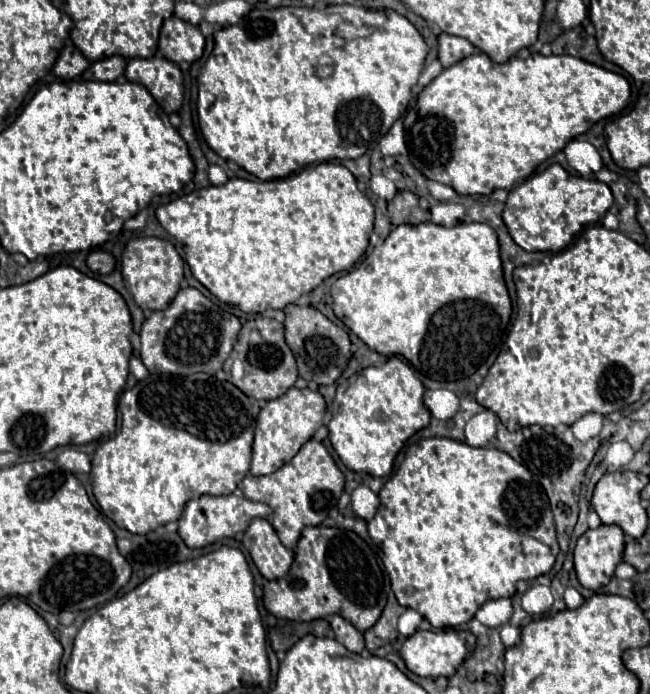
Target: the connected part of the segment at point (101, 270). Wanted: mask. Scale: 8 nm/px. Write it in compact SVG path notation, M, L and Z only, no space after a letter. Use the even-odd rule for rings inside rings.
M92 250L90 254L88 254L88 258L86 258L86 264L88 264L88 268L94 272L94 274L110 274L112 270L114 270L114 264L116 264L116 260L114 260L114 256L112 254L108 254L108 252L102 252L102 250Z

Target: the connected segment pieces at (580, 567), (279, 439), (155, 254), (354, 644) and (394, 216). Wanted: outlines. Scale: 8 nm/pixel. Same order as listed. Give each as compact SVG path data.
M598 526L586 530L574 548L574 570L584 588L598 590L606 586L614 568L622 562L624 532L618 526Z
M290 388L284 396L266 402L266 406L260 410L254 430L254 444L252 444L252 476L264 476L276 472L280 466L290 462L296 452L302 448L304 442L308 442L316 428L324 423L324 398L318 391L309 388Z
M136 236L122 252L122 278L142 310L162 310L174 300L180 288L184 278L184 262L172 242L152 236Z
M332 616L330 626L332 626L332 630L334 630L336 640L338 640L344 648L348 648L348 650L354 652L354 654L360 654L360 652L364 650L364 636L362 636L362 632L358 632L348 620L344 620L342 616Z
M404 190L398 192L394 200L388 202L388 218L392 226L400 226L400 224L420 224L428 220L428 214L420 210L418 198L412 192Z

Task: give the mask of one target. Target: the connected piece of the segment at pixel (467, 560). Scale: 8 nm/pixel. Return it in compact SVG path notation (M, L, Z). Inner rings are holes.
M450 438L418 440L408 446L400 468L378 496L380 508L368 522L368 534L378 546L398 604L420 612L434 628L468 622L486 600L514 596L520 580L546 574L556 560L558 542L548 496L532 474L502 450L472 448Z

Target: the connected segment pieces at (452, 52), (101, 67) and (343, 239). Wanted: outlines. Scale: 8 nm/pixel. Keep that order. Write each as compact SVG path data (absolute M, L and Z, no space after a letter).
M440 34L438 36L438 60L444 68L460 62L462 58L474 54L474 46L458 36L452 34Z
M110 56L98 62L92 62L90 68L82 74L84 80L104 80L104 82L114 82L124 76L126 68L126 58L122 56Z
M337 162L314 164L314 166L308 166L308 168L300 170L298 174L290 174L290 176L280 178L280 180L252 182L252 180L242 178L230 178L222 186L208 186L208 188L202 188L202 190L194 190L192 194L186 194L182 198L176 198L176 200L160 206L156 210L156 218L158 218L160 226L170 236L174 236L178 242L182 242L184 254L186 254L186 262L188 262L194 278L202 286L206 286L210 290L210 294L216 296L220 302L240 306L242 312L250 312L250 314L284 308L284 306L292 304L294 300L298 300L302 294L308 294L310 290L314 290L318 284L322 284L322 280L330 278L332 274L350 270L358 262L358 258L364 254L364 250L368 246L368 238L370 238L370 234L374 230L374 206L372 206L372 202L368 200L368 196L364 192L358 190L356 178L352 176L352 172Z

